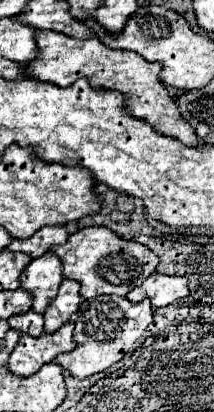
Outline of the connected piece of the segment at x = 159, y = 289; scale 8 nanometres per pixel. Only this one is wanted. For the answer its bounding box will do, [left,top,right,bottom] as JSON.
[126,272,188,308]

